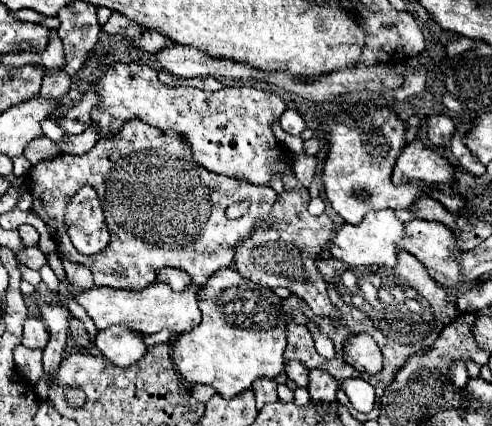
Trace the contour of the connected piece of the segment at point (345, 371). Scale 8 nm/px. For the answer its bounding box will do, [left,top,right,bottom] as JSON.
[283,252,457,400]

